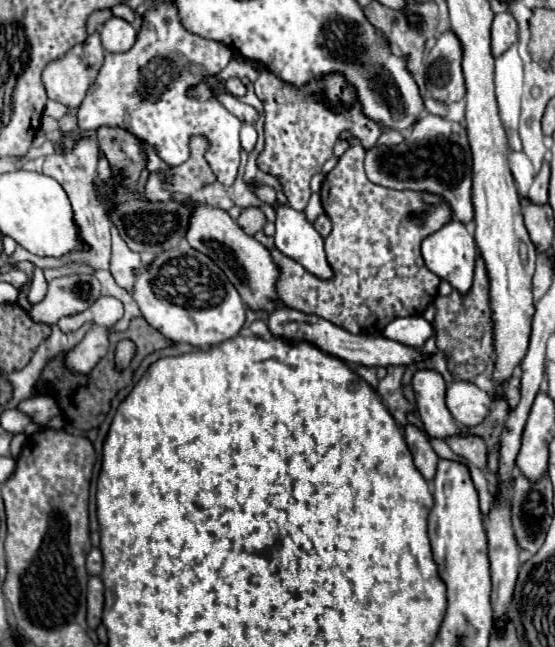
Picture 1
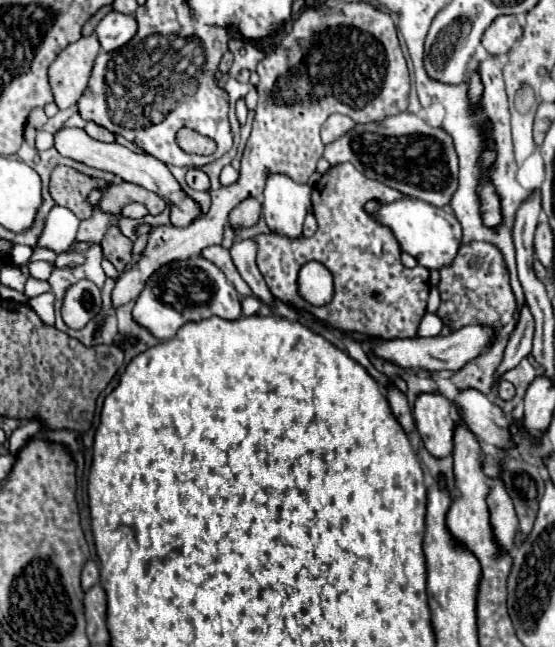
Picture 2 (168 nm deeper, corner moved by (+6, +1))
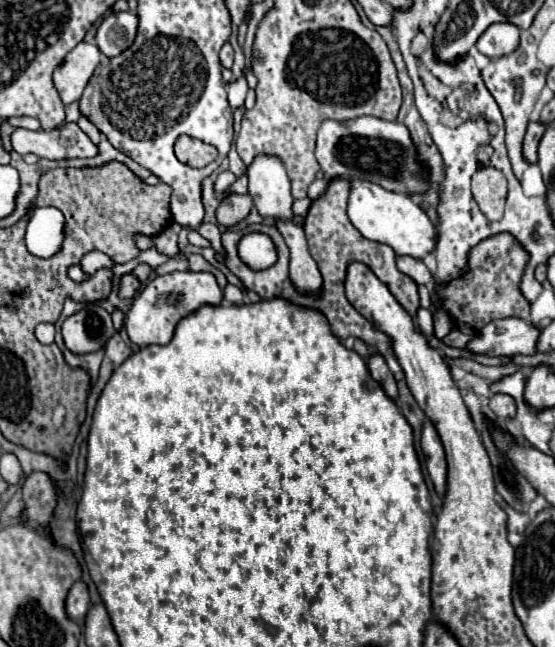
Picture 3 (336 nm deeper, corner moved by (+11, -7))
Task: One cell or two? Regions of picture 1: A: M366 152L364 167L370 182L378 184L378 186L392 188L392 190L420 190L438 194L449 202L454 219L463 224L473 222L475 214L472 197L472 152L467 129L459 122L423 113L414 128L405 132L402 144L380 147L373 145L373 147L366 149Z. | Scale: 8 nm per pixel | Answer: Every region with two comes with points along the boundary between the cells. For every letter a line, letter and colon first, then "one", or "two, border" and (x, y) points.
A: one

